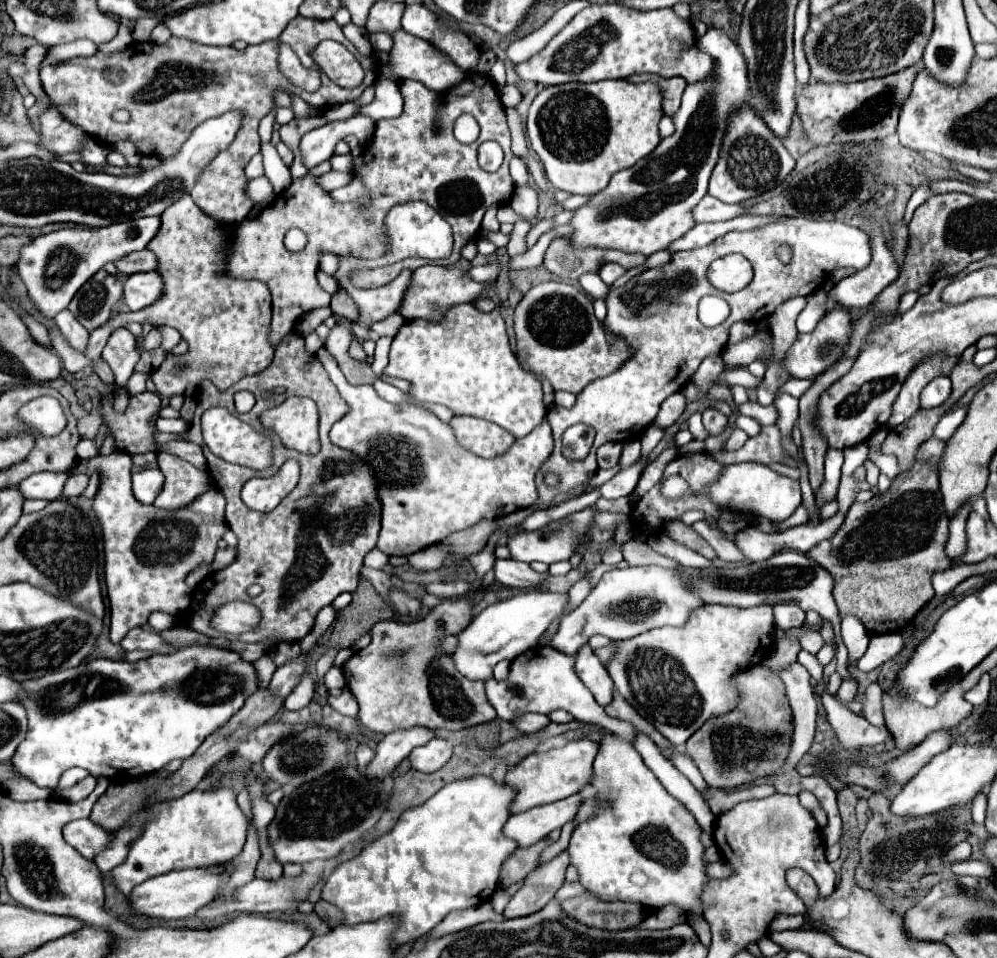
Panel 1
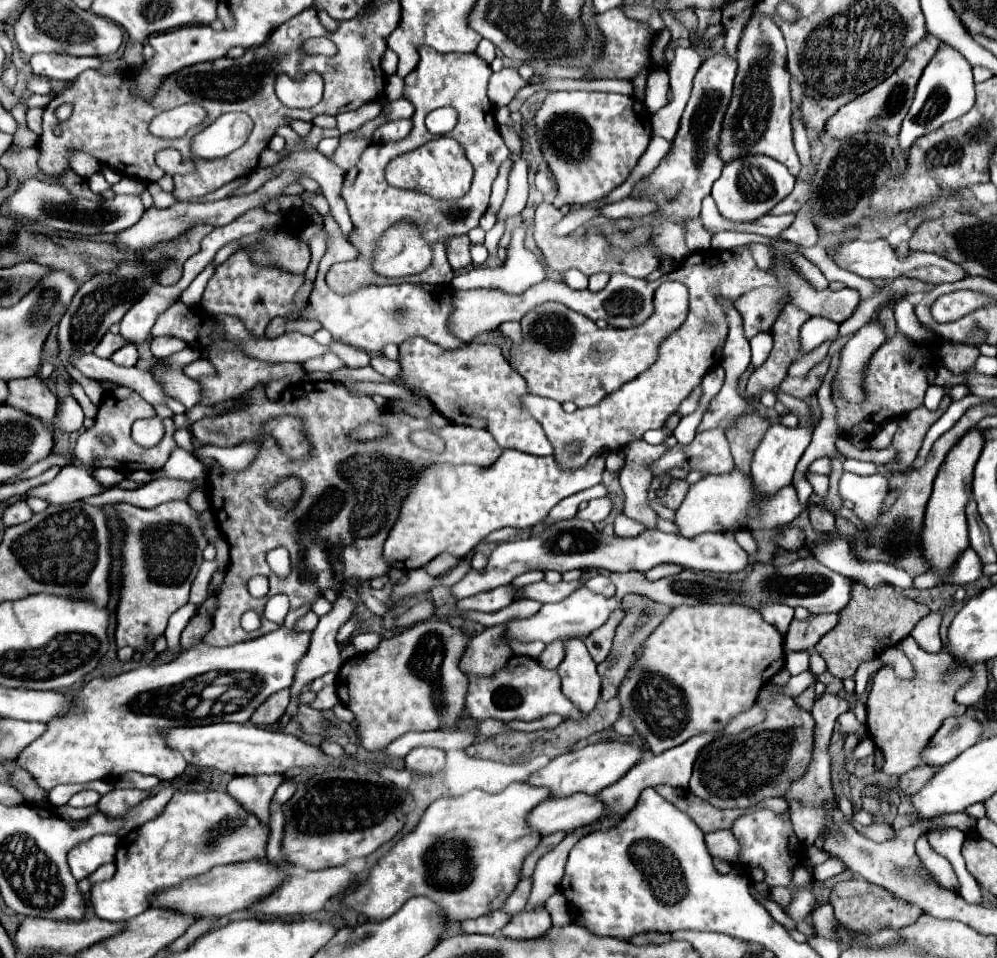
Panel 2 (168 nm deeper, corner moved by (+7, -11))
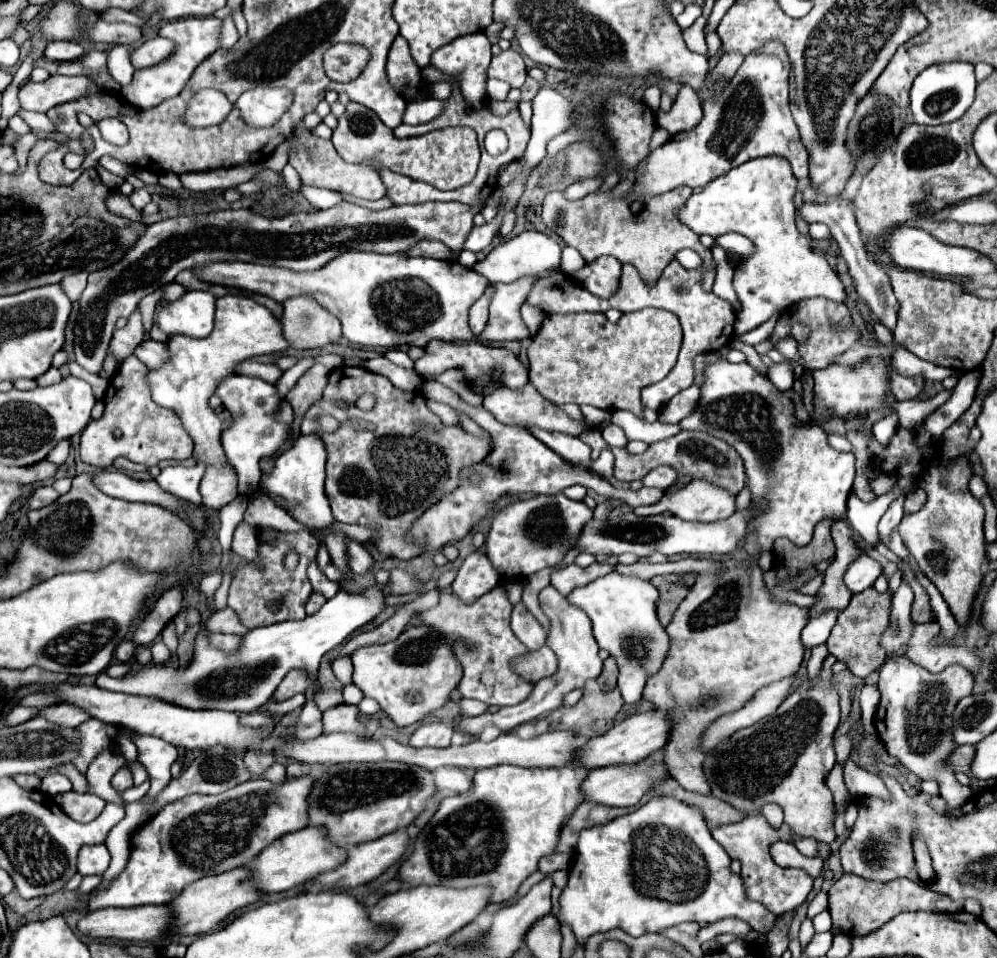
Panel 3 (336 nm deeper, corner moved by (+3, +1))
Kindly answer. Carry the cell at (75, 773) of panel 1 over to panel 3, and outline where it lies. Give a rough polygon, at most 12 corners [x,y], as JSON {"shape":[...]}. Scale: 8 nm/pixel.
{"shape":[[47,774],[41,790],[49,796],[71,790],[63,774]]}

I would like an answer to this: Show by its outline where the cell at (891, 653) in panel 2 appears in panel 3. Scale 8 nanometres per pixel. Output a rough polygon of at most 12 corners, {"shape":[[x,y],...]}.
{"shape":[[935,622],[915,624],[905,656],[931,673],[950,662],[977,670],[977,650],[939,642]]}

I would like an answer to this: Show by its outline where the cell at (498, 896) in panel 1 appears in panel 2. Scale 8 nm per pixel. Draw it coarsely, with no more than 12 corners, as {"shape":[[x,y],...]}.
{"shape":[[531,878],[521,880],[505,902],[507,914],[519,914],[529,900]]}

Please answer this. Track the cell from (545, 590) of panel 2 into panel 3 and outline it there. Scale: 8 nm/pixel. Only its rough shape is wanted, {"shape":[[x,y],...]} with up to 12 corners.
{"shape":[[577,564],[555,572],[553,584],[563,596],[611,574],[615,566]]}

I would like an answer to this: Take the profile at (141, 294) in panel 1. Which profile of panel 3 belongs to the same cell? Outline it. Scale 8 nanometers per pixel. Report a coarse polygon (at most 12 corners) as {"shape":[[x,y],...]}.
{"shape":[[141,312],[123,330],[113,332],[109,352],[117,364],[145,340]]}

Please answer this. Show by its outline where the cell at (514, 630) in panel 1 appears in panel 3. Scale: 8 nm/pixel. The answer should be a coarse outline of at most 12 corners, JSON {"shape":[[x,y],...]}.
{"shape":[[613,572],[567,598],[619,666],[625,704],[661,670],[669,634],[651,580]]}

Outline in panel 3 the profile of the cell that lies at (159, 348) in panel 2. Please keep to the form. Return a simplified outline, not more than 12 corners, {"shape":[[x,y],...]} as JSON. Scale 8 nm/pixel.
{"shape":[[195,290],[159,306],[165,334],[209,336],[215,296]]}

